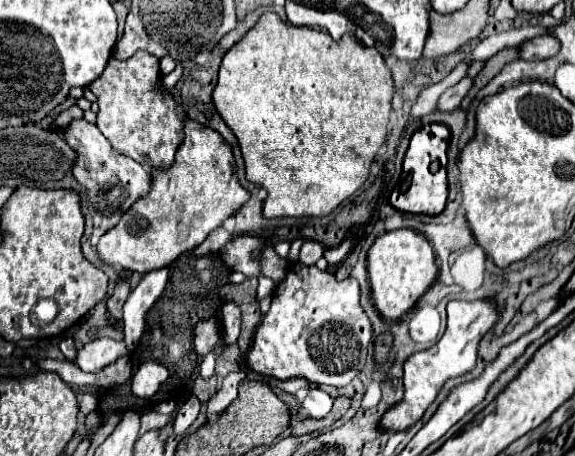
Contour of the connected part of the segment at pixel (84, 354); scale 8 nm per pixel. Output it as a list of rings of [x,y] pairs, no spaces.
[[[96,338],[78,350],[76,364],[84,372],[98,372],[108,364],[116,362],[124,354],[126,354],[124,342],[116,342],[112,338]]]

